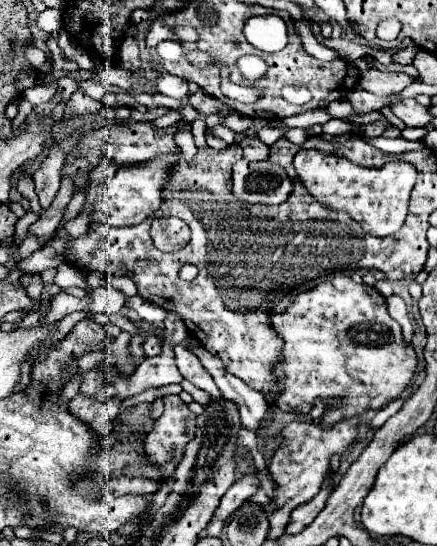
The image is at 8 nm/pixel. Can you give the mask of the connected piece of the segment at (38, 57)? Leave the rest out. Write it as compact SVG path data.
M31 47L31 49L27 51L27 59L31 61L31 65L33 65L35 69L41 69L41 67L47 63L45 51L41 51L41 49L37 49L37 47Z

